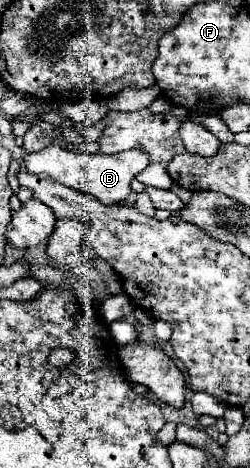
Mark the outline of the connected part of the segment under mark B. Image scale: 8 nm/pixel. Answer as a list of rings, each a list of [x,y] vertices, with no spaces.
[[[51,144],[35,154],[25,154],[25,158],[23,158],[27,172],[47,174],[63,186],[93,194],[103,204],[125,202],[131,194],[131,180],[149,164],[149,160],[151,158],[147,156],[147,152],[137,150],[137,148],[119,152],[119,154],[75,154],[57,144]]]

